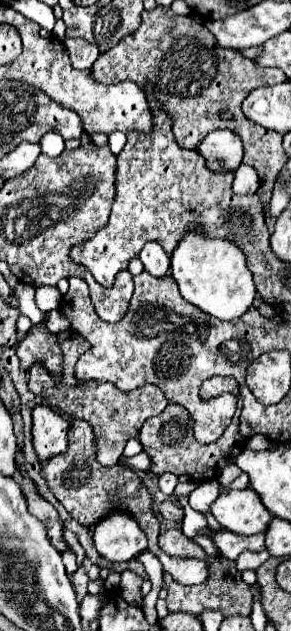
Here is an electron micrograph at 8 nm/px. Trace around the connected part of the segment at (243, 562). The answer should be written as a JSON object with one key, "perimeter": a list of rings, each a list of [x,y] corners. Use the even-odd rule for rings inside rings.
{"perimeter":[[[266,549],[264,551],[244,551],[236,559],[236,567],[238,567],[238,571],[242,571],[242,569],[258,569],[268,557],[270,557],[270,553],[266,553]]]}

